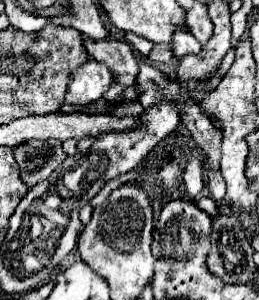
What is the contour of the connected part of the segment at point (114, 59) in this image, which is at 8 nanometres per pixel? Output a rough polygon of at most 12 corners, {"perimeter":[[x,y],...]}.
{"perimeter":[[86,39],[86,51],[110,67],[110,103],[136,87],[140,61],[126,41]]}

